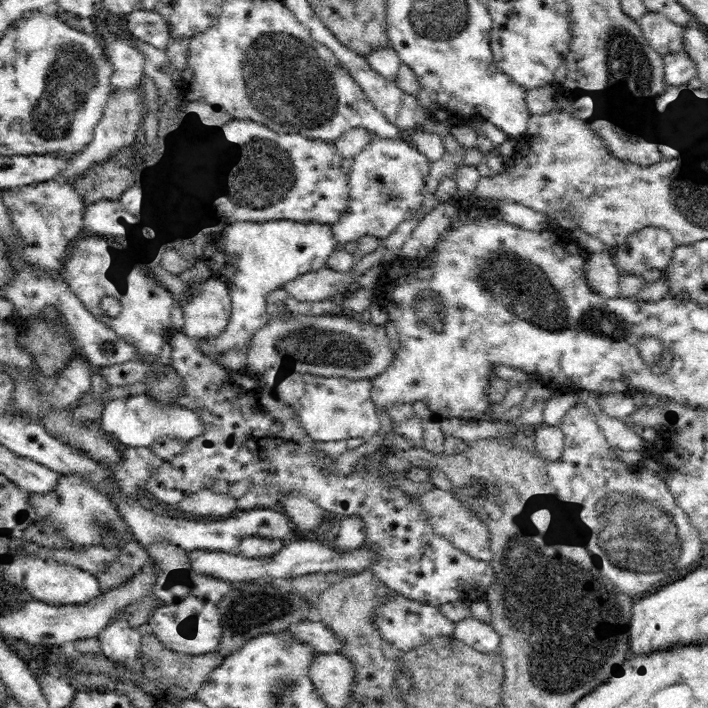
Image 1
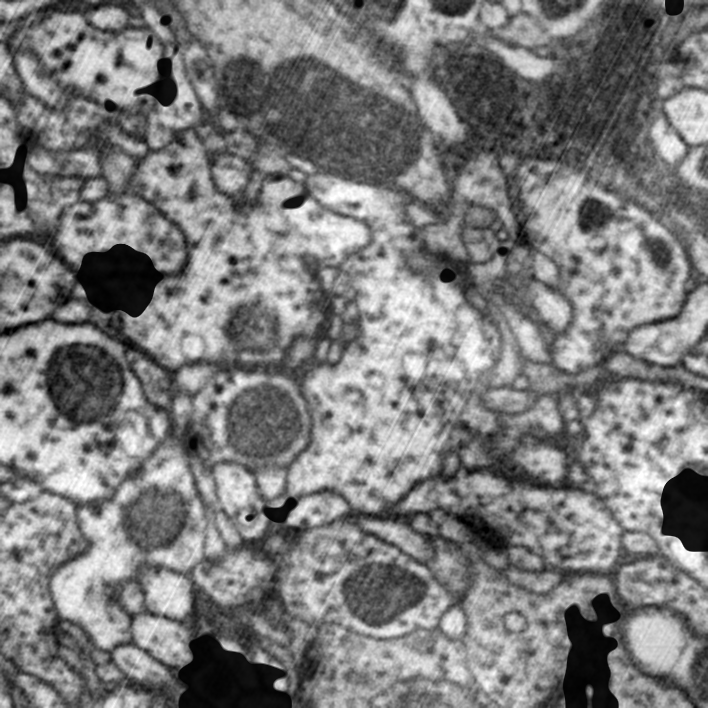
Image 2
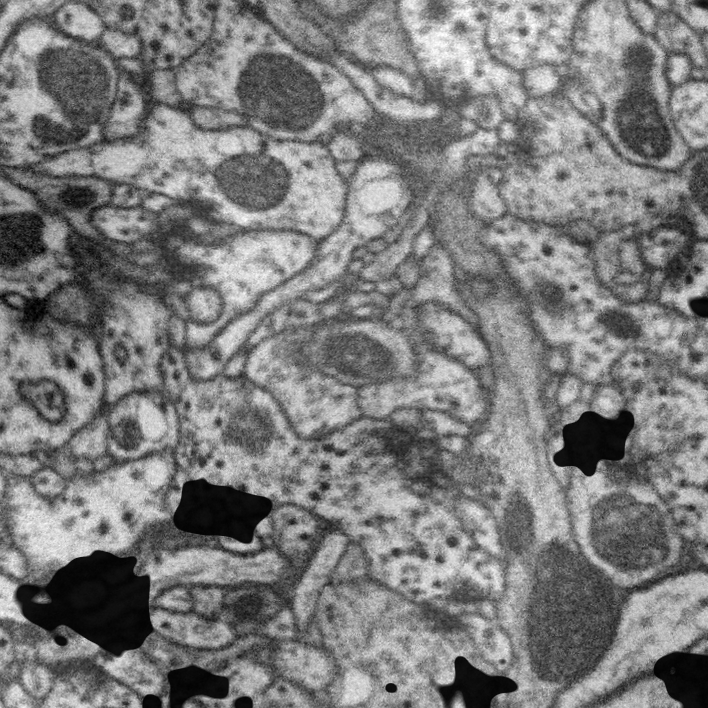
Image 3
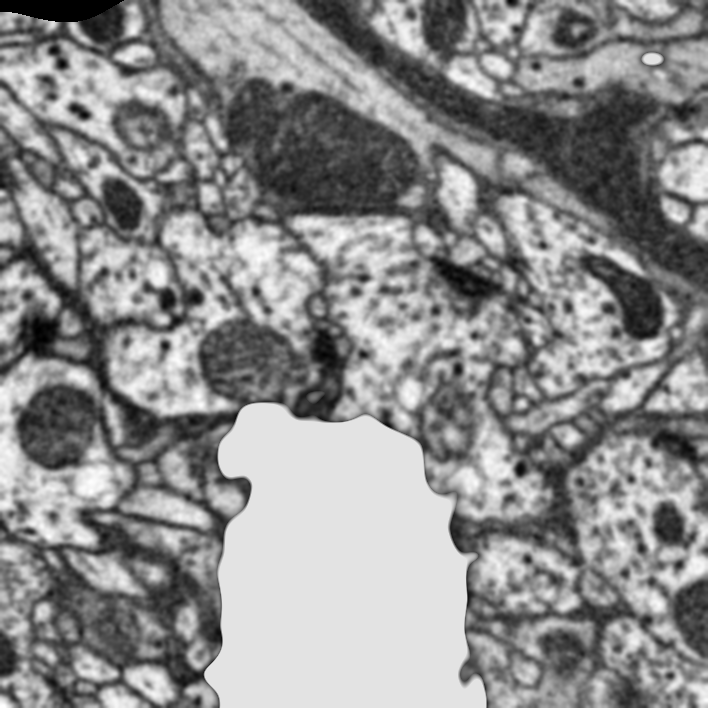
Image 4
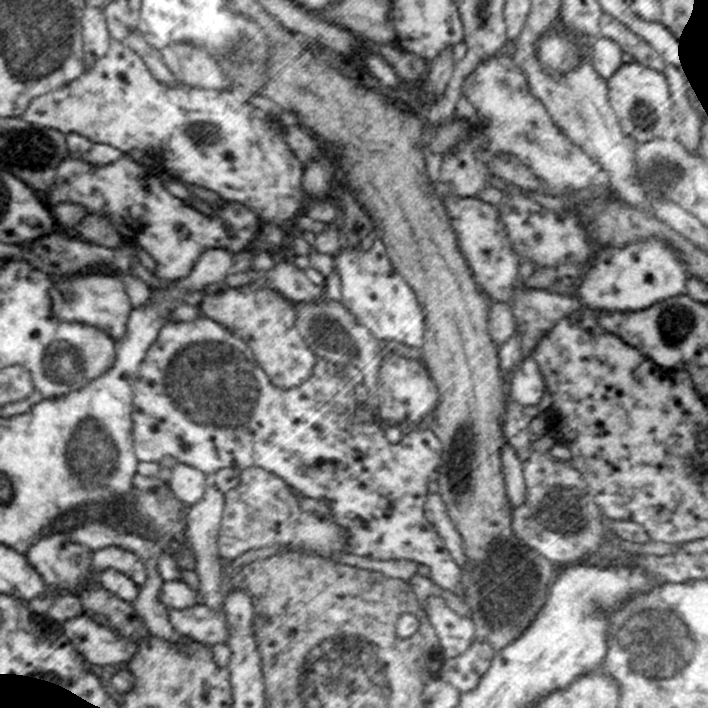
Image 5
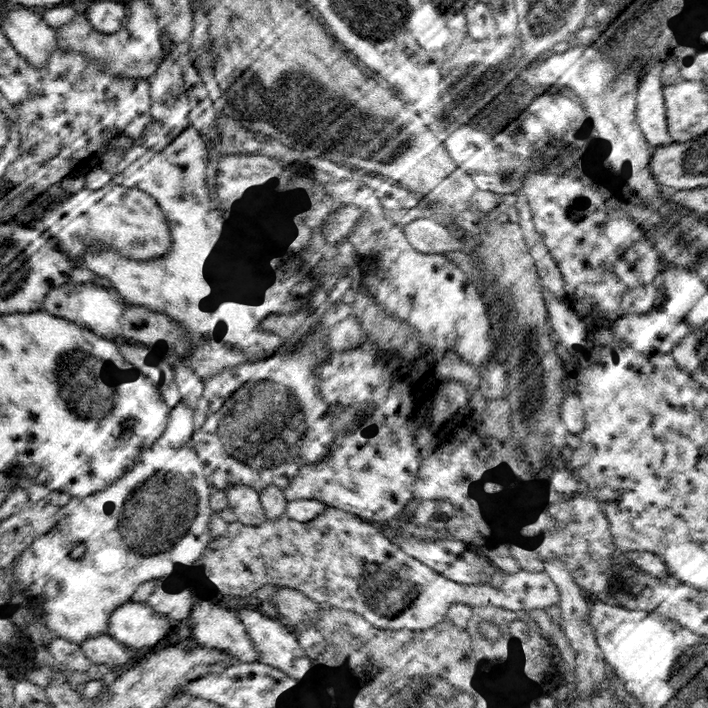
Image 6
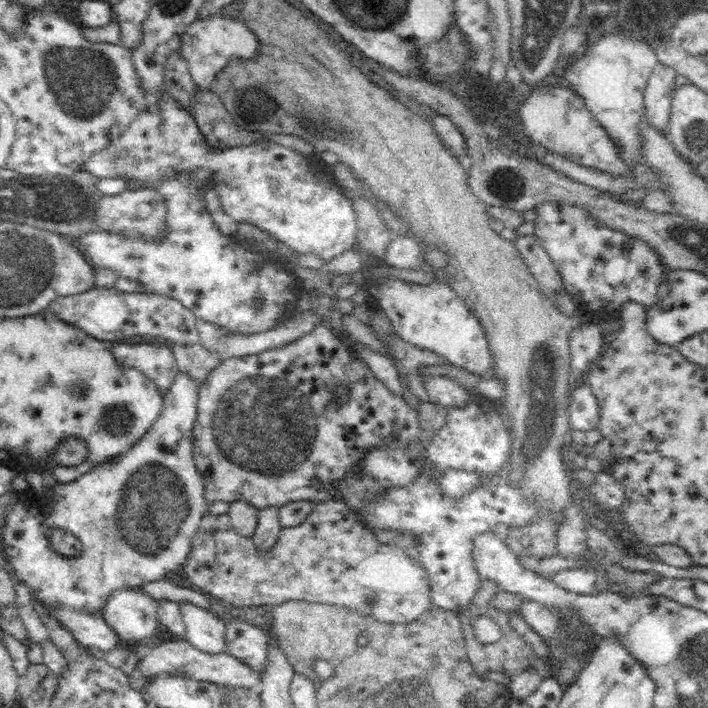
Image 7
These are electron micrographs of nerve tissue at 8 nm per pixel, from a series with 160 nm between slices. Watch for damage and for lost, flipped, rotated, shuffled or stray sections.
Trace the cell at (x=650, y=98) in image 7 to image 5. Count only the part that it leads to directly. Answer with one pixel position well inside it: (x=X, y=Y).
(x=607, y=57)

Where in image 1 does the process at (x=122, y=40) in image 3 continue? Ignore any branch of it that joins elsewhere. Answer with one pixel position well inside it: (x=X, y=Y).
(x=148, y=26)

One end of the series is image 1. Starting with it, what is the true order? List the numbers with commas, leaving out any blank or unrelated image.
1, 3, 5, 7, 6, 2, 4

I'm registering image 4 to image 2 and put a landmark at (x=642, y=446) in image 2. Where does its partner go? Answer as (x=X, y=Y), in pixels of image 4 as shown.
(x=612, y=480)

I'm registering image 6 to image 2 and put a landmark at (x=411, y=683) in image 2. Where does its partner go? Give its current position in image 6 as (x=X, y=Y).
(x=425, y=682)

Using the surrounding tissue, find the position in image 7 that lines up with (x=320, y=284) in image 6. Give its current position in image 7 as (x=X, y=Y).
(x=315, y=291)

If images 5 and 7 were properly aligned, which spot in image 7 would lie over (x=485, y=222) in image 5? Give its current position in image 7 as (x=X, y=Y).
(x=544, y=254)

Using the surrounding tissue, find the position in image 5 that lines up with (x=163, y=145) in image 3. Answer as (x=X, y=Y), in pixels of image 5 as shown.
(x=122, y=93)

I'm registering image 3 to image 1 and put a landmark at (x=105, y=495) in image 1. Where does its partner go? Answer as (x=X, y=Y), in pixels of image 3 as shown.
(x=112, y=503)

